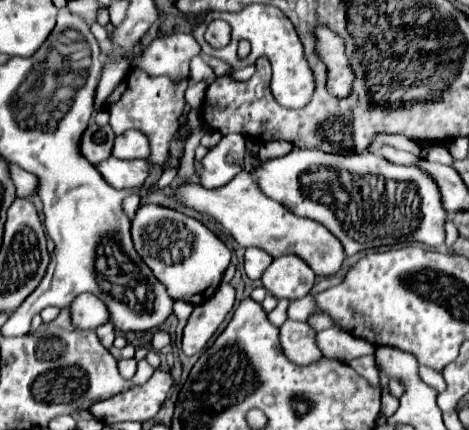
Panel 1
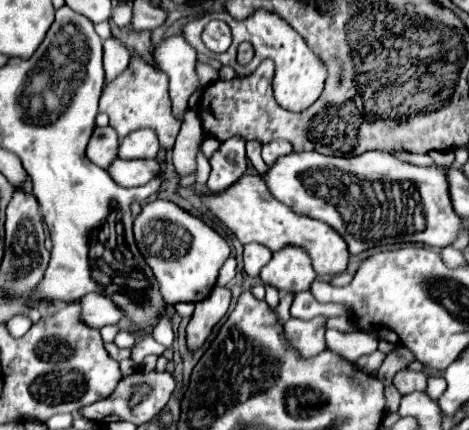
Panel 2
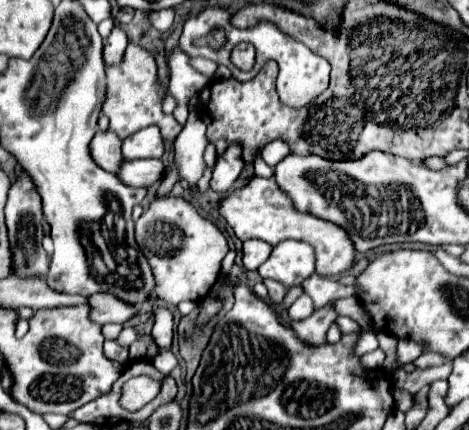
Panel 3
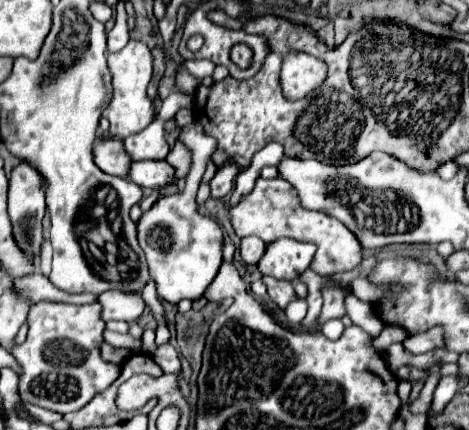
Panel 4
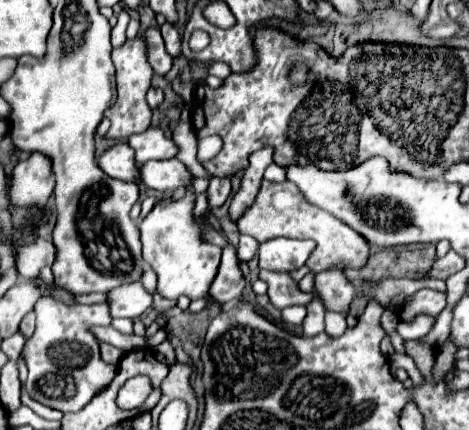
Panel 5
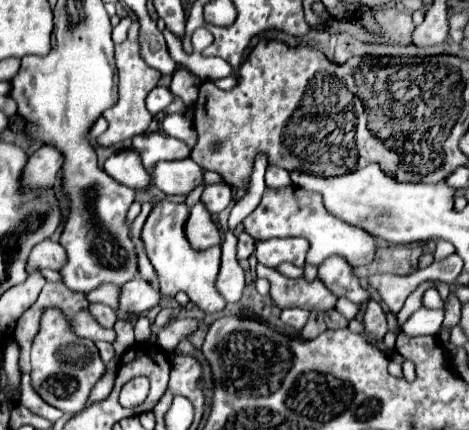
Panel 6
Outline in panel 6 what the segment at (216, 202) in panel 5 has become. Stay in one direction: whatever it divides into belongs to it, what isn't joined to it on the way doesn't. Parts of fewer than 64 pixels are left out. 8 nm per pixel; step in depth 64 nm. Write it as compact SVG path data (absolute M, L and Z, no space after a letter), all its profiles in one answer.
M210 184L200 196L202 204L210 214L220 214L232 200L232 190L228 184Z

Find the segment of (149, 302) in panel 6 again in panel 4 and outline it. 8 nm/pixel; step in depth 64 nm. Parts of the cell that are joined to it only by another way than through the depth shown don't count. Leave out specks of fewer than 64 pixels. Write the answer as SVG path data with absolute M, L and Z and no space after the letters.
M108 290L98 296L102 304L102 316L104 320L126 320L134 322L142 316L146 302L138 292L120 292L120 290Z

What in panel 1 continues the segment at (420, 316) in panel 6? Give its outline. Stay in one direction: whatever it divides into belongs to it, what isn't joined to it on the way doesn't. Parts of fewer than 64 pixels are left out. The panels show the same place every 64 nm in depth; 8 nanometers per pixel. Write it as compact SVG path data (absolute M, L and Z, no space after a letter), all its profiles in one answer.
M330 328L330 330L318 332L318 346L324 356L338 358L340 362L348 362L362 354L376 352L376 346L372 342L358 338L352 332L346 332L342 328Z

